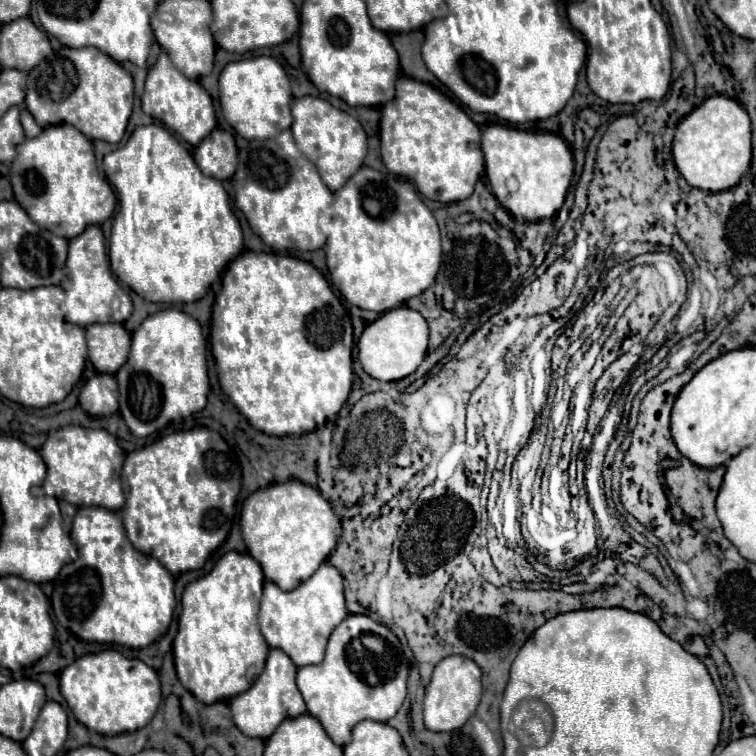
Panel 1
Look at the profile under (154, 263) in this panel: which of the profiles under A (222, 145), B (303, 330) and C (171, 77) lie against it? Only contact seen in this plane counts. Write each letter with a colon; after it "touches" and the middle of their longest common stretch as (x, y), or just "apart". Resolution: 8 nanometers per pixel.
A: touches (201, 171)
B: touches (229, 263)
C: touches (174, 134)

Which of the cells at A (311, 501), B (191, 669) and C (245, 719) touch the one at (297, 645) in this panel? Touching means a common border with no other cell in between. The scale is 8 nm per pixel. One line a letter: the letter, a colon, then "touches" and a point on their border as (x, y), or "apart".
A: touches (297, 585)
B: touches (258, 620)
C: touches (286, 655)

